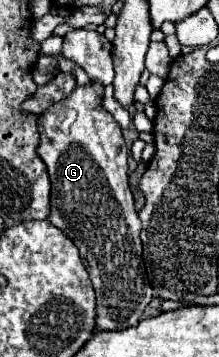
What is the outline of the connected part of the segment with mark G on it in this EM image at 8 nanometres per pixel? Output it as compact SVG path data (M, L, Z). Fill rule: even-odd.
M91 81L89 85L77 85L71 97L57 101L39 115L39 147L37 155L43 159L51 179L51 213L49 221L61 229L77 247L87 265L87 273L97 297L95 331L119 331L133 327L141 321L145 307L153 297L153 289L147 281L141 257L141 221L133 207L133 195L127 181L127 147L121 135L119 123L103 107L103 85Z

